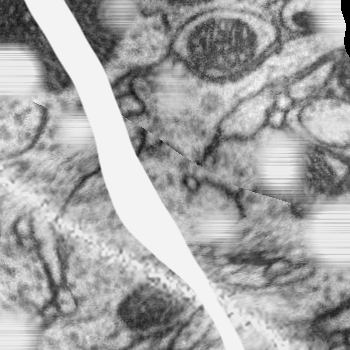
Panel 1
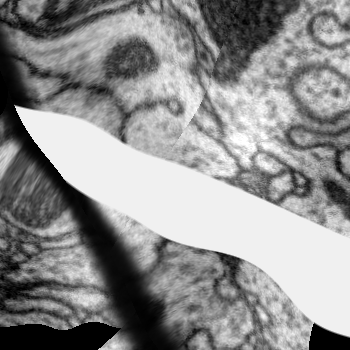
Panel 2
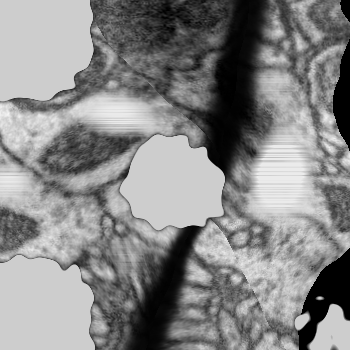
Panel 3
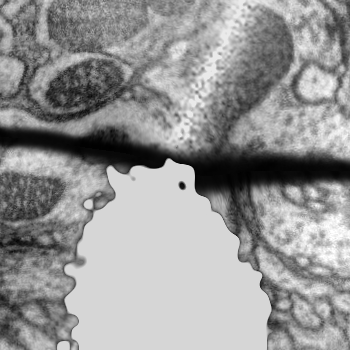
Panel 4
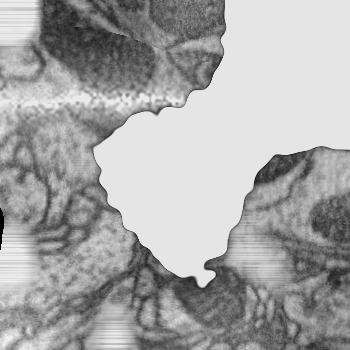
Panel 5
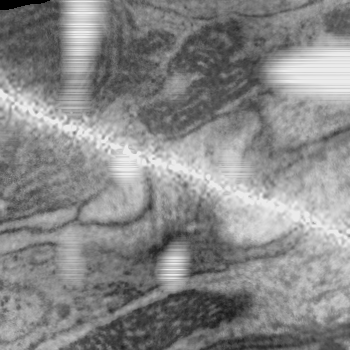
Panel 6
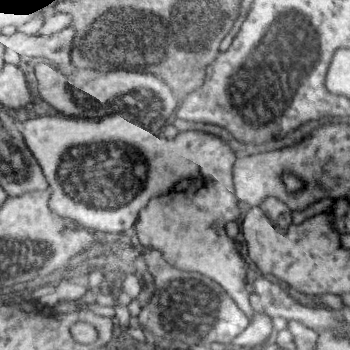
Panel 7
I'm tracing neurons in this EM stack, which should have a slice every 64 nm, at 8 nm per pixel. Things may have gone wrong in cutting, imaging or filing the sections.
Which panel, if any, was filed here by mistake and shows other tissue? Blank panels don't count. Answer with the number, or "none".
6

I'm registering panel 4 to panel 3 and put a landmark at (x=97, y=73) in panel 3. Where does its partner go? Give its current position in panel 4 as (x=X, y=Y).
(x=112, y=86)

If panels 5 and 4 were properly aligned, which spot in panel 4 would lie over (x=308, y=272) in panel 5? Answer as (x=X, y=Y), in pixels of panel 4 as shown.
(x=70, y=233)

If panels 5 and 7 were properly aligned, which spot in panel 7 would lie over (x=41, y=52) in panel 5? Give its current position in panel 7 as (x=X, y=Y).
(x=325, y=66)

